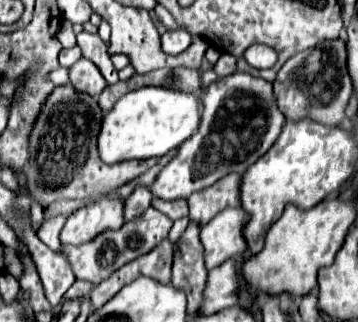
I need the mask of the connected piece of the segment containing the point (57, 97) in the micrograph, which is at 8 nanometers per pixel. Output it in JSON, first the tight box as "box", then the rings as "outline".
{"box":[26,84,152,208],"outline":[[[70,84],[54,88],[54,92],[48,96],[40,116],[36,118],[34,130],[30,134],[30,168],[26,172],[26,188],[30,192],[30,198],[34,198],[42,208],[48,208],[52,202],[56,200],[70,200],[70,198],[84,198],[86,196],[102,196],[108,194],[120,186],[124,186],[126,182],[138,178],[140,174],[144,174],[152,162],[118,162],[118,164],[104,164],[98,158],[98,148],[96,148],[96,134],[100,132],[100,122],[102,122],[102,110],[96,102],[96,98],[88,96],[88,94],[80,94],[76,92]]]}

